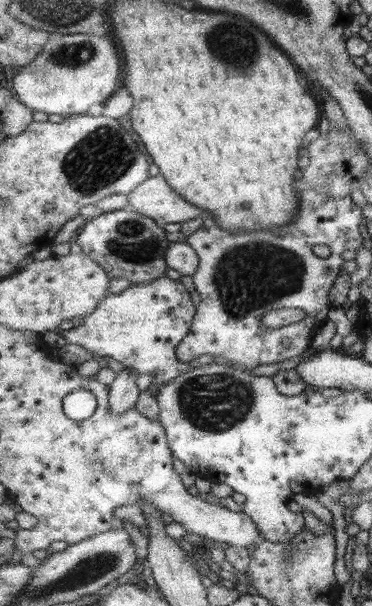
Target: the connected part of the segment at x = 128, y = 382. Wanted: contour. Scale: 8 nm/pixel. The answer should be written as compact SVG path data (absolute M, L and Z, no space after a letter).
M128 368L122 370L116 375L115 380L109 387L109 405L112 414L124 414L127 410L135 408L135 402L139 394L136 387L136 371Z

